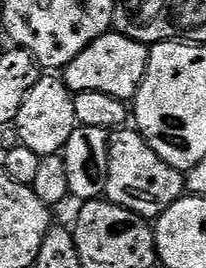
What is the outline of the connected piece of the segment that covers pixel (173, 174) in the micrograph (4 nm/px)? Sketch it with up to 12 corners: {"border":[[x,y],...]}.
{"border":[[136,129],[108,145],[105,198],[157,220],[186,191]]}

